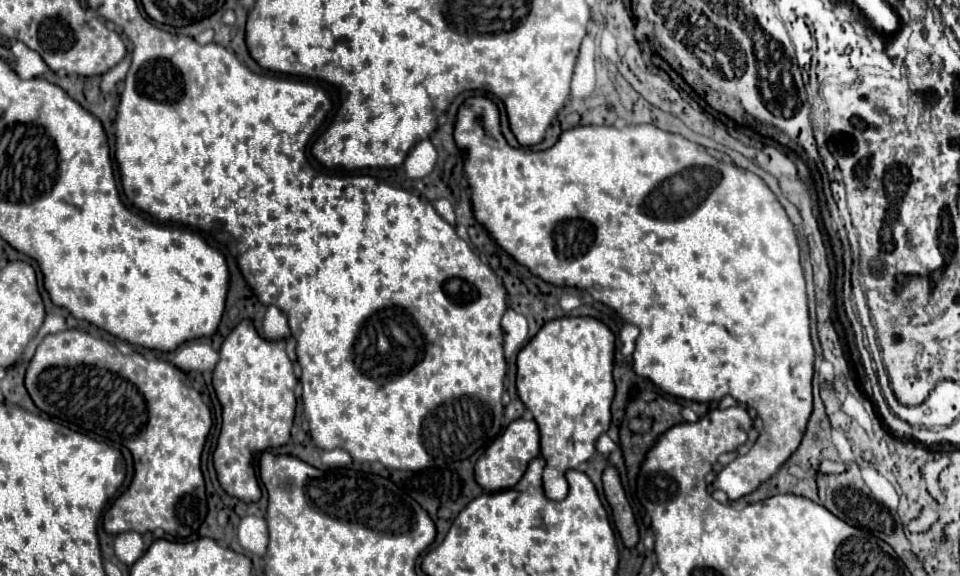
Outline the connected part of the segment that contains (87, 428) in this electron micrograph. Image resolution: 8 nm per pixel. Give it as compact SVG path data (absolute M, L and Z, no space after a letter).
M65 330L49 334L37 346L27 366L25 386L35 406L57 424L99 442L117 442L131 450L135 460L135 478L103 516L103 528L109 534L121 532L153 532L161 528L173 538L187 538L199 530L207 516L205 480L201 474L201 452L211 430L211 412L203 404L201 394L187 382L187 376L171 362L147 360L141 354L121 354L111 342L93 338L81 330Z

